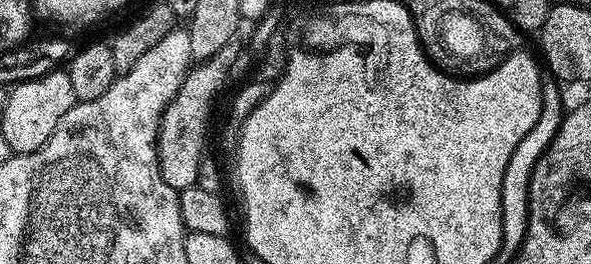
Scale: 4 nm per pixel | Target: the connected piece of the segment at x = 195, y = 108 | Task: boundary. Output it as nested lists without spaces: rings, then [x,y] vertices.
[[[232,41],[222,47],[213,57],[196,62],[187,72],[181,89],[169,101],[159,122],[159,168],[161,177],[173,190],[181,192],[194,187],[198,181],[199,167],[205,163],[203,146],[207,143],[207,122],[211,119],[211,106],[219,95],[219,90],[227,83],[227,74],[239,59],[238,42]]]

